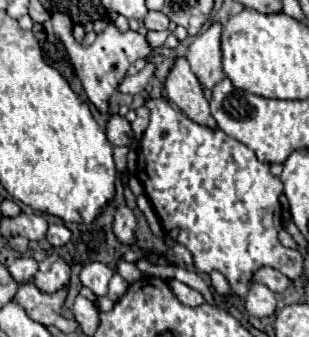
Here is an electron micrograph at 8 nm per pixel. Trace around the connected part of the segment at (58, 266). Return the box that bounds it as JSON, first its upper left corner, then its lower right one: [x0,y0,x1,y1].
[32,253,70,293]

